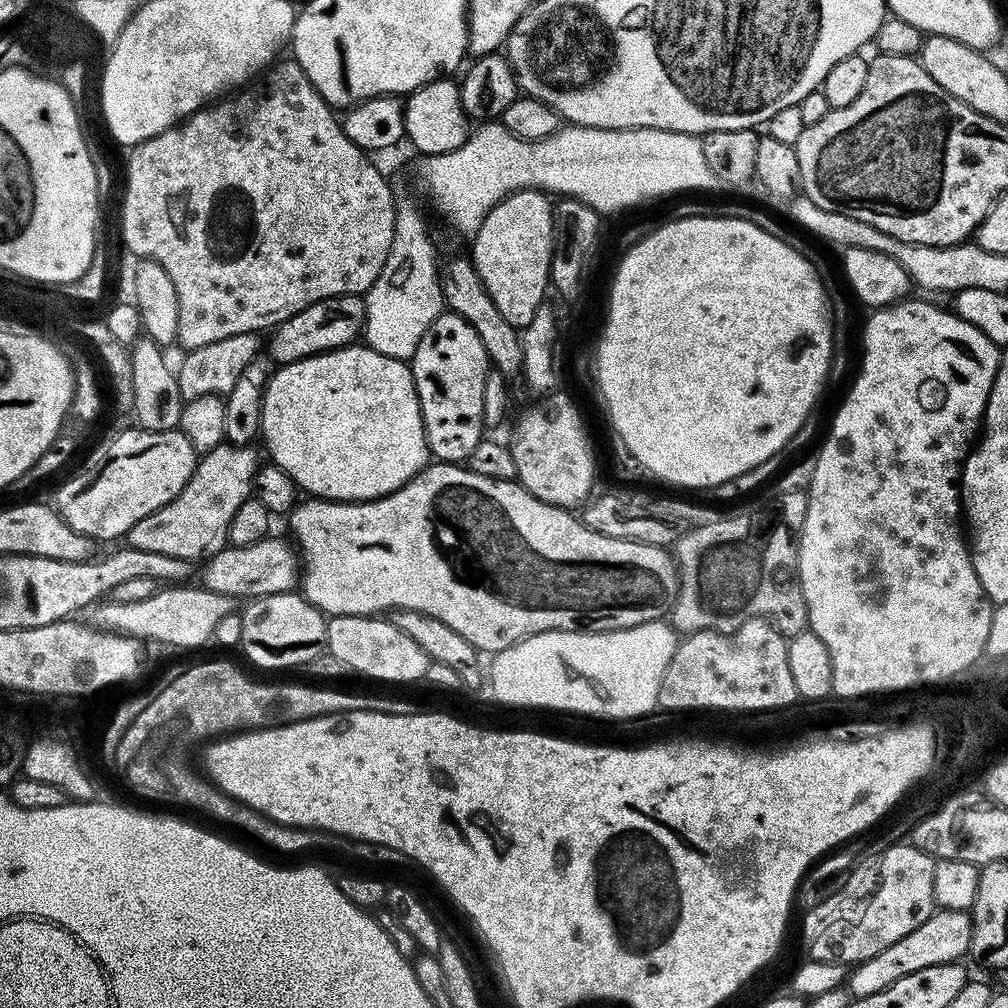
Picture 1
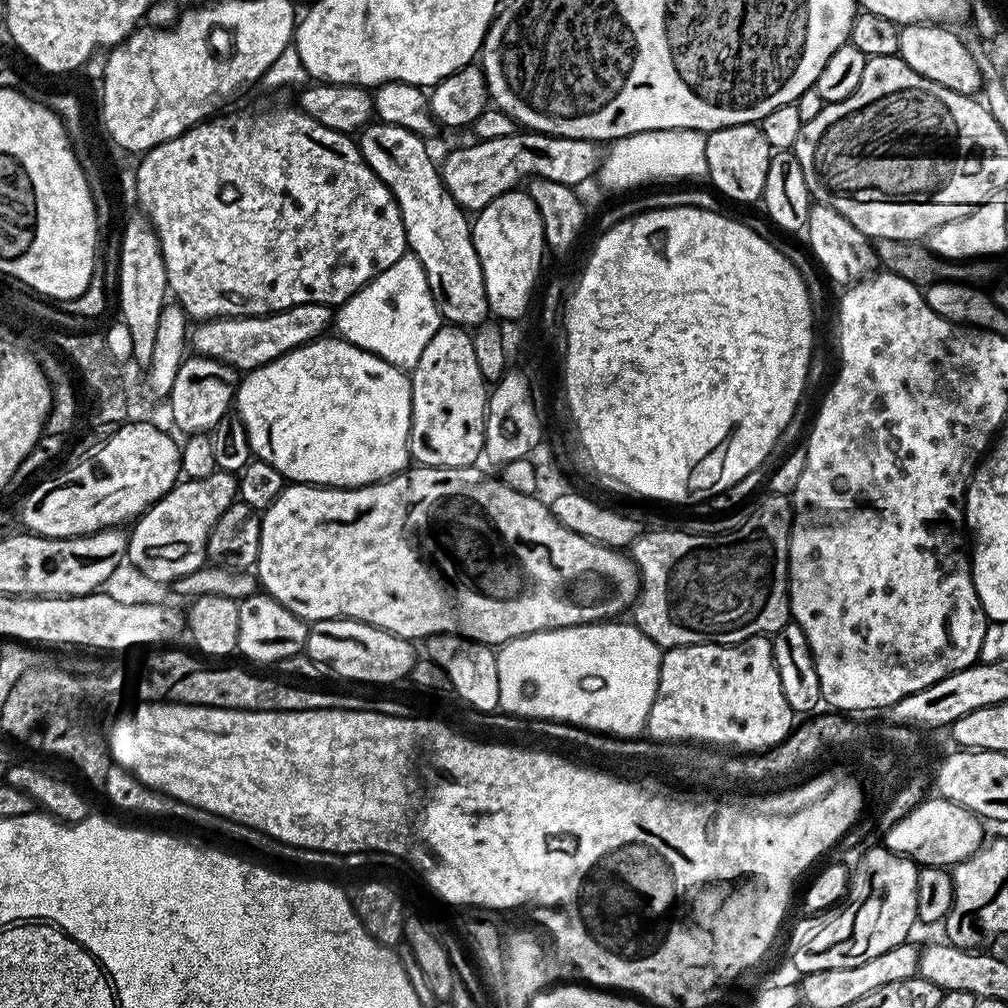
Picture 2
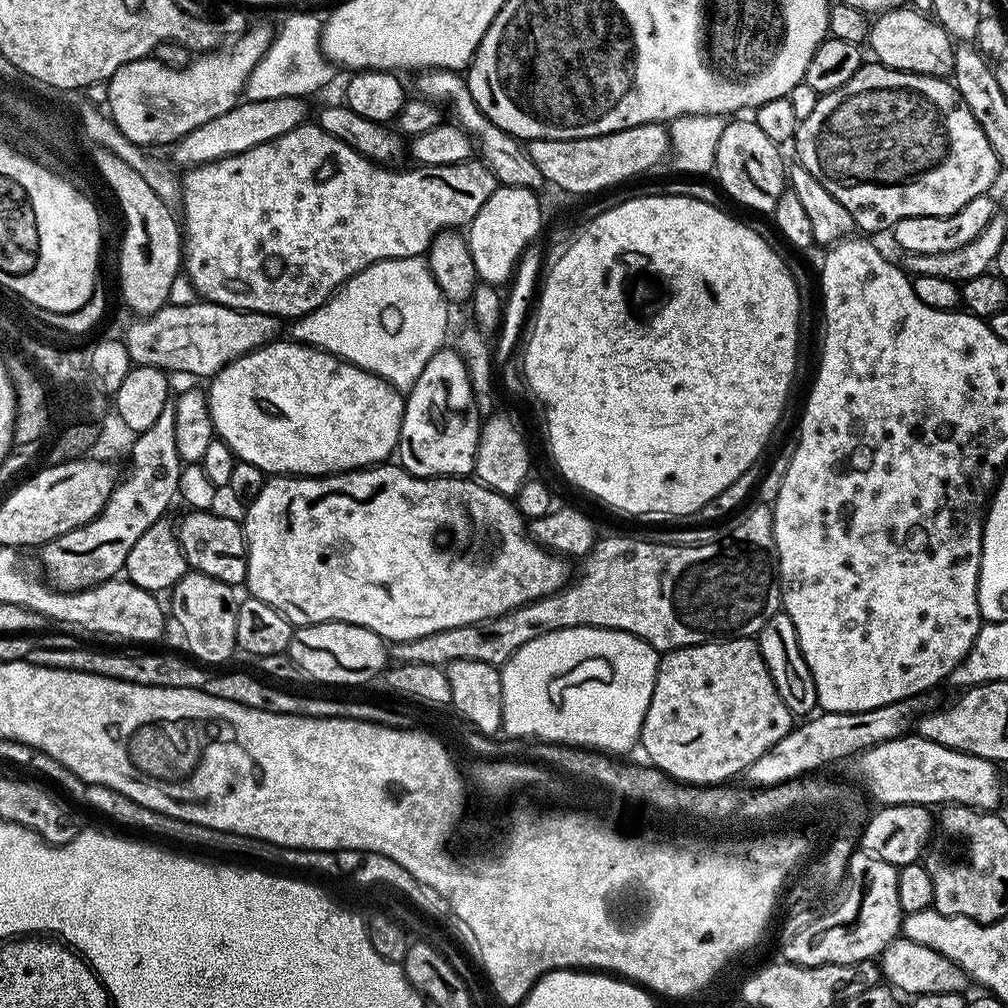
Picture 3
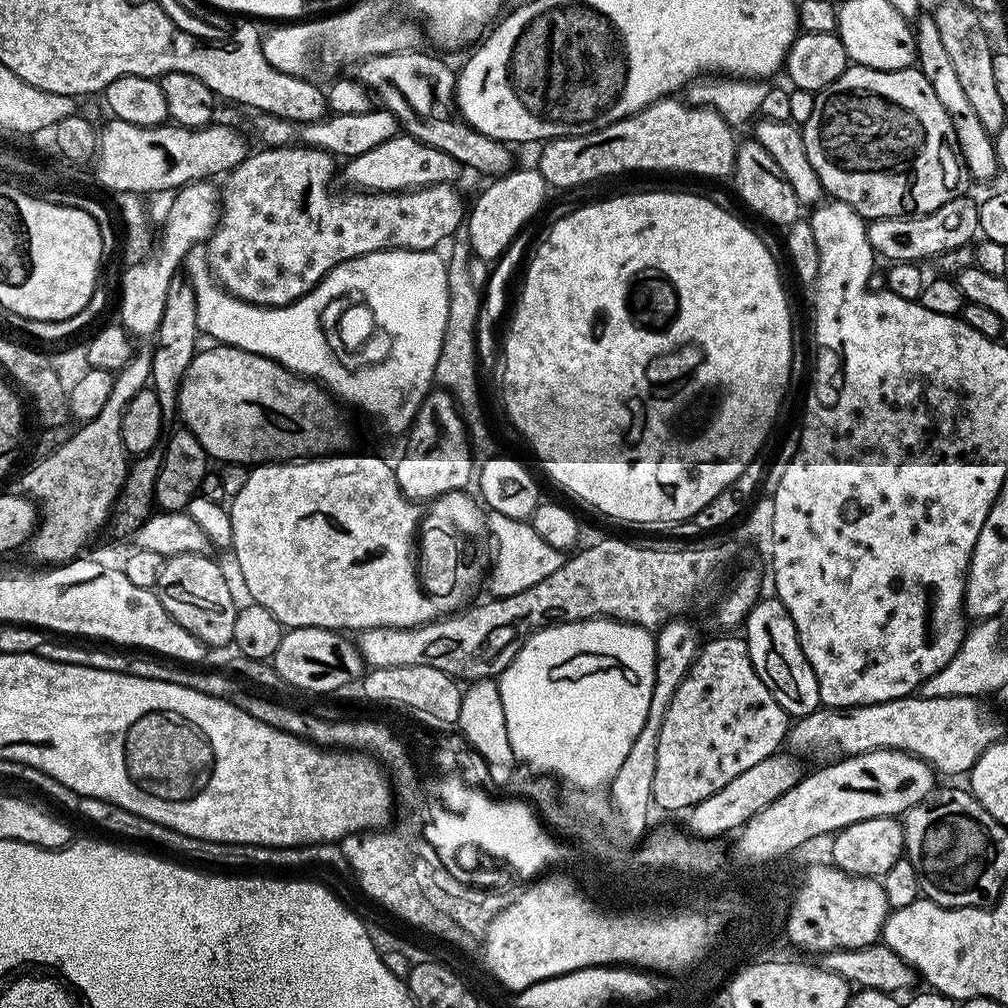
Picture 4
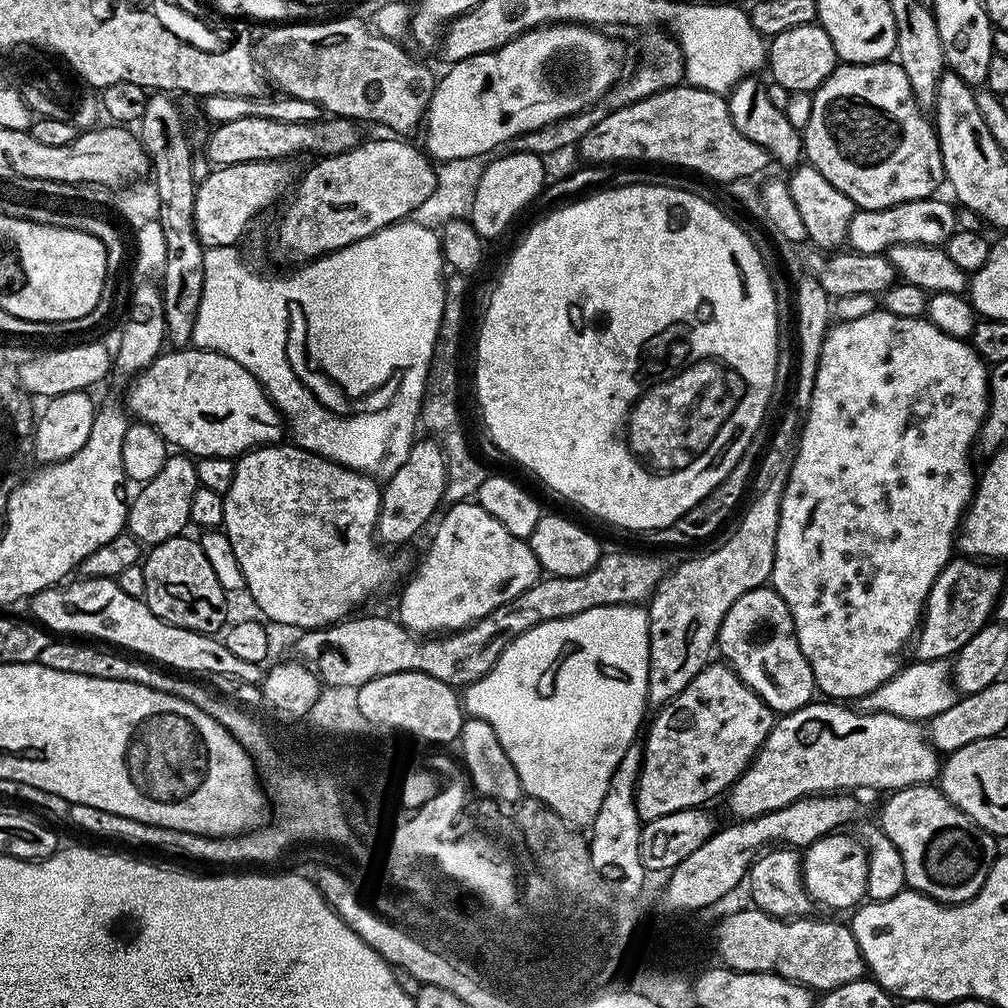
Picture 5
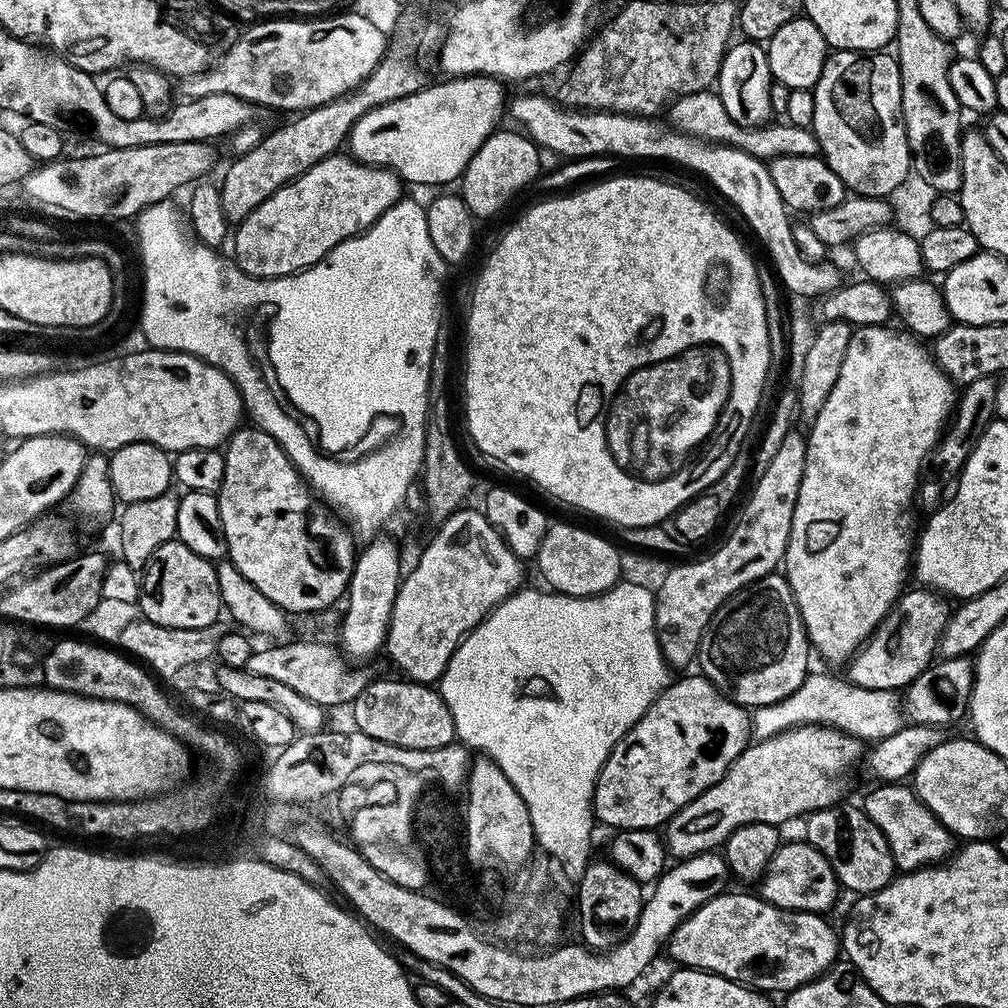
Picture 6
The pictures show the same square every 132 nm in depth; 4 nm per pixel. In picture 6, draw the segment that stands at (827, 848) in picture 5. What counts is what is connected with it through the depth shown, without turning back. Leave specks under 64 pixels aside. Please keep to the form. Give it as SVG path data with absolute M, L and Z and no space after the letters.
M797 838L793 844L781 843L769 862L764 875L758 881L760 899L791 912L815 912L828 914L836 904L836 895L842 892L830 862L812 844Z

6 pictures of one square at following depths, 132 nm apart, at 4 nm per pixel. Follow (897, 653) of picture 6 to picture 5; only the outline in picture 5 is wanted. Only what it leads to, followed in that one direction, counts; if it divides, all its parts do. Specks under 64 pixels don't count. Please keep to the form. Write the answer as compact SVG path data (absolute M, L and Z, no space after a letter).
M953 558L948 561L948 565L942 570L942 574L938 574L938 578L934 582L934 586L930 586L930 594L924 603L924 611L920 618L920 626L914 637L914 648L916 644L916 660L948 660L955 657L958 650L962 650L962 646L966 646L966 642L970 642L970 638L974 638L974 634L978 634L978 630L985 628L987 624L993 619L996 603L1000 601L1002 590L1006 587L1006 580L1004 580L1003 567L997 566L992 562L977 562L972 558Z

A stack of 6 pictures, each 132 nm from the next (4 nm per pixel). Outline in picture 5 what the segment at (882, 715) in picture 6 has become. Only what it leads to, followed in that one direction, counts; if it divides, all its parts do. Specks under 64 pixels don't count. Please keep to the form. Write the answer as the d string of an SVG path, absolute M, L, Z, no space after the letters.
M916 660L912 664L905 663L903 668L895 672L878 690L874 690L870 695L863 697L862 708L865 712L885 712L886 714L896 714L898 718L907 720L918 720L927 722L934 719L942 710L950 710L958 698L955 684L952 682L952 670L948 660Z

